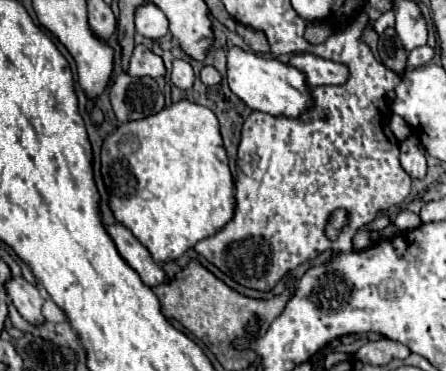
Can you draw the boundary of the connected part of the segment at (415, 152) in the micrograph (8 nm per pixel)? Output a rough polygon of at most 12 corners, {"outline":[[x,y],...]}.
{"outline":[[411,133],[401,141],[401,167],[425,177],[425,153]]}

